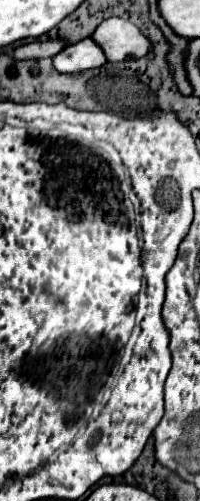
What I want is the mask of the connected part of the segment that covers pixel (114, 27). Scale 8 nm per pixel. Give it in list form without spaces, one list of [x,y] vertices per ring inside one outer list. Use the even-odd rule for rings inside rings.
[[[110,17],[104,19],[92,33],[92,41],[96,41],[108,61],[124,61],[132,57],[144,55],[152,43],[126,19]]]

